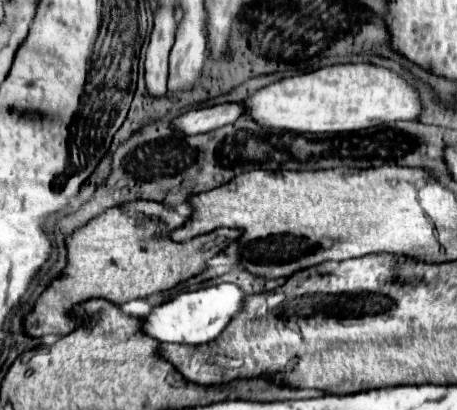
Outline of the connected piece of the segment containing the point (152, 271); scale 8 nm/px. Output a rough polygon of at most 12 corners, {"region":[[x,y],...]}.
{"region":[[126,202],[64,236],[66,268],[24,316],[66,336],[70,308],[196,276],[236,230],[186,242],[162,204]]}

